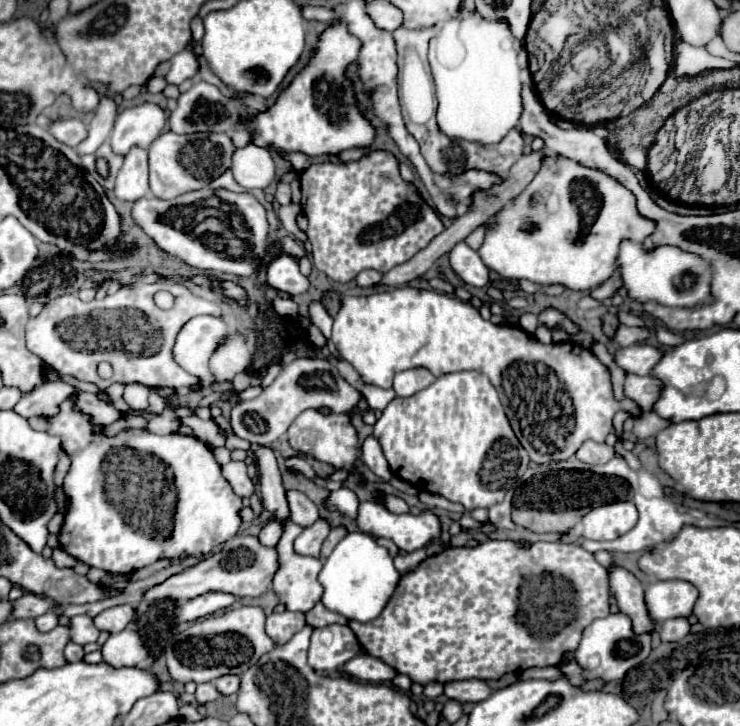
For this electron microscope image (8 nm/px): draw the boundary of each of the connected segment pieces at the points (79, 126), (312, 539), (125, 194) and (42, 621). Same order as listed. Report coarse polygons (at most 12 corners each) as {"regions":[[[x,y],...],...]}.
{"regions":[[[81,119],[57,121],[49,131],[61,143],[77,147],[87,139]],[[317,519],[295,539],[295,553],[319,559],[331,531],[327,519]],[[131,147],[115,179],[115,195],[149,195],[147,149]],[[53,611],[35,619],[41,633],[57,627],[57,615]]]}

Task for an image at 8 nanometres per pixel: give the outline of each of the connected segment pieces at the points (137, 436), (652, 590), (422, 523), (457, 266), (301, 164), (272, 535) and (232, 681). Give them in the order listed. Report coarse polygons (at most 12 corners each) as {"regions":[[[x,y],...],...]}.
{"regions":[[[73,397],[61,547],[131,573],[209,553],[241,499],[211,449],[107,439]],[[687,581],[645,587],[653,621],[693,615],[699,591]],[[359,505],[363,533],[417,551],[439,537],[437,515],[395,515],[385,505]],[[465,243],[449,251],[451,269],[471,287],[489,283],[489,269]],[[303,153],[283,155],[295,171],[305,171],[315,159]],[[271,521],[261,529],[259,541],[263,545],[279,543],[283,535],[283,523]],[[223,675],[215,679],[215,687],[223,695],[239,691],[239,675]]]}

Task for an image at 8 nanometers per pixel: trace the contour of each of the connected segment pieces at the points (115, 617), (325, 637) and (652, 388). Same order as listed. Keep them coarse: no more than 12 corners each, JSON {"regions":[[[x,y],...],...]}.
{"regions":[[[131,605],[101,611],[93,623],[99,631],[119,633],[135,617]],[[347,625],[315,629],[309,665],[333,671],[361,653]],[[627,375],[625,395],[651,411],[663,383],[653,375]]]}

